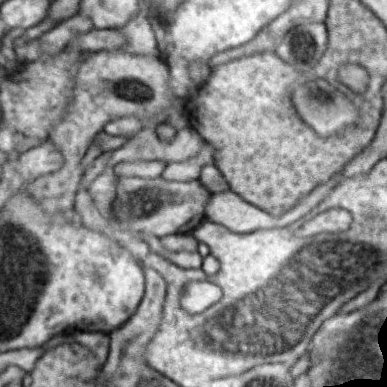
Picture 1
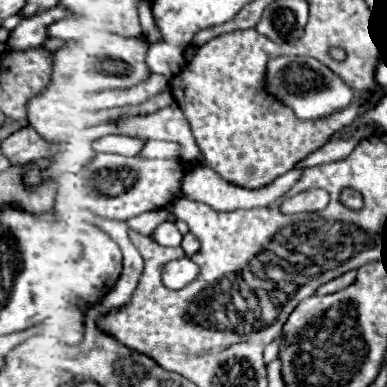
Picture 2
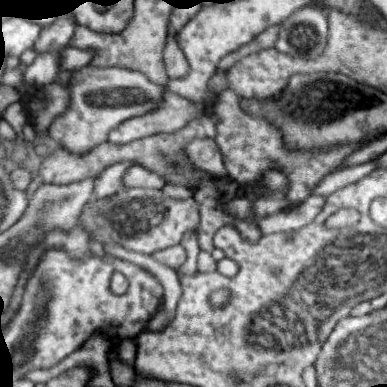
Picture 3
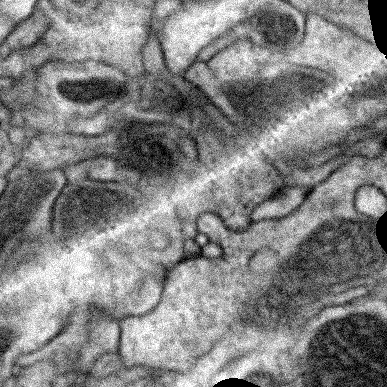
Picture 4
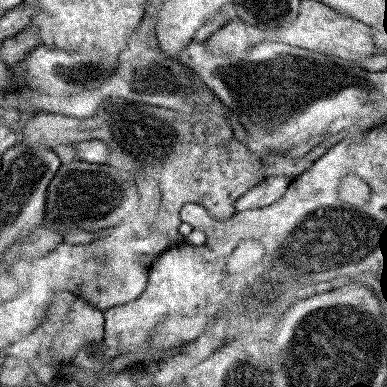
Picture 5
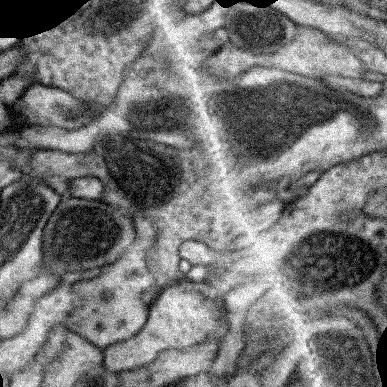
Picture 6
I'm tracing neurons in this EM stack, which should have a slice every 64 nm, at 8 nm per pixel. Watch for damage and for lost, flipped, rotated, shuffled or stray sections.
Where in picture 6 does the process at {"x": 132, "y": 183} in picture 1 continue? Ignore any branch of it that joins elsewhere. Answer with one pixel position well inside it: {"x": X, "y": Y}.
{"x": 82, "y": 234}

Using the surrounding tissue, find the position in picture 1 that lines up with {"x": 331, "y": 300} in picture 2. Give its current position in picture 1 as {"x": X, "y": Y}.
{"x": 353, "y": 320}

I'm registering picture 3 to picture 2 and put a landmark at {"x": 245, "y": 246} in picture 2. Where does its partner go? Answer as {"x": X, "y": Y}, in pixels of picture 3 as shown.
{"x": 283, "y": 269}

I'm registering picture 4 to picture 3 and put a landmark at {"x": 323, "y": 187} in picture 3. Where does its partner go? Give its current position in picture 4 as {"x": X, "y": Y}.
{"x": 309, "y": 175}

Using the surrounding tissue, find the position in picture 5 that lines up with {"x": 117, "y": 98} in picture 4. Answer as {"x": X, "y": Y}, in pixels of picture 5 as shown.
{"x": 111, "y": 80}

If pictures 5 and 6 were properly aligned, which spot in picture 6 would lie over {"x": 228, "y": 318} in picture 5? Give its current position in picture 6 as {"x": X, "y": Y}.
{"x": 228, "y": 355}

